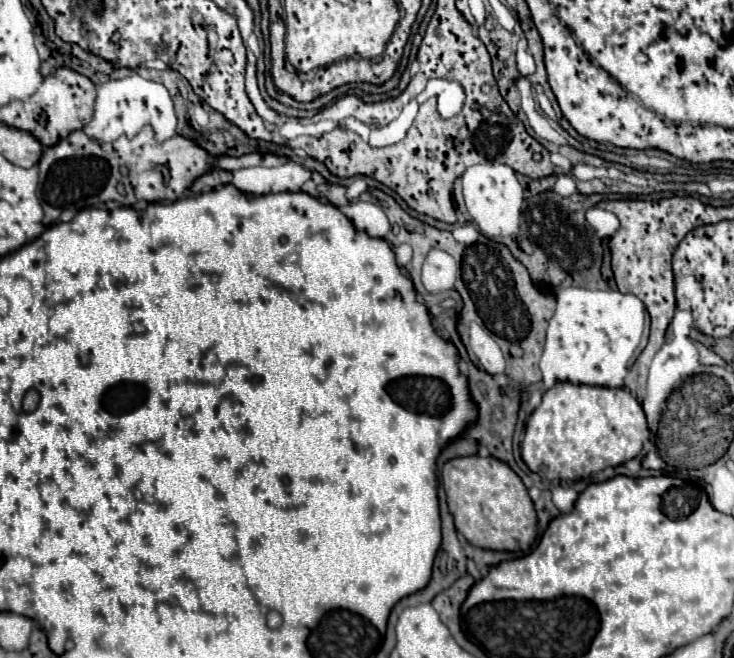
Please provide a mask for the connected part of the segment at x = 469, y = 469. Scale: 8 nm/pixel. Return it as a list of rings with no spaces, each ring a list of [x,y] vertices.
[[[455,457],[443,465],[443,487],[455,529],[475,547],[493,551],[527,551],[537,535],[533,501],[511,467],[495,457]]]

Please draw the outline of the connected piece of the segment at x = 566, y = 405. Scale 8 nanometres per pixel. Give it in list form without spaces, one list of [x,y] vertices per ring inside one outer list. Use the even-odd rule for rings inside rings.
[[[557,383],[543,393],[541,403],[531,413],[521,443],[521,457],[527,467],[547,481],[573,481],[579,475],[591,475],[603,471],[605,467],[617,467],[633,457],[637,457],[649,437],[645,423],[645,413],[639,401],[627,389],[591,387],[575,383]]]

